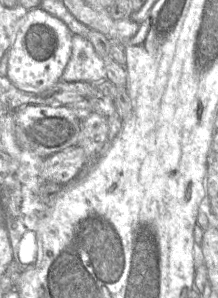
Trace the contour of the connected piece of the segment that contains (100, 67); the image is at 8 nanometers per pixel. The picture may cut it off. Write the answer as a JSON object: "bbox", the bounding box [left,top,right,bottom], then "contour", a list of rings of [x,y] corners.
{"bbox":[62,36,106,82],"contour":[[[72,36],[71,57],[62,74],[65,82],[100,82],[106,78],[103,59],[83,36]]]}

